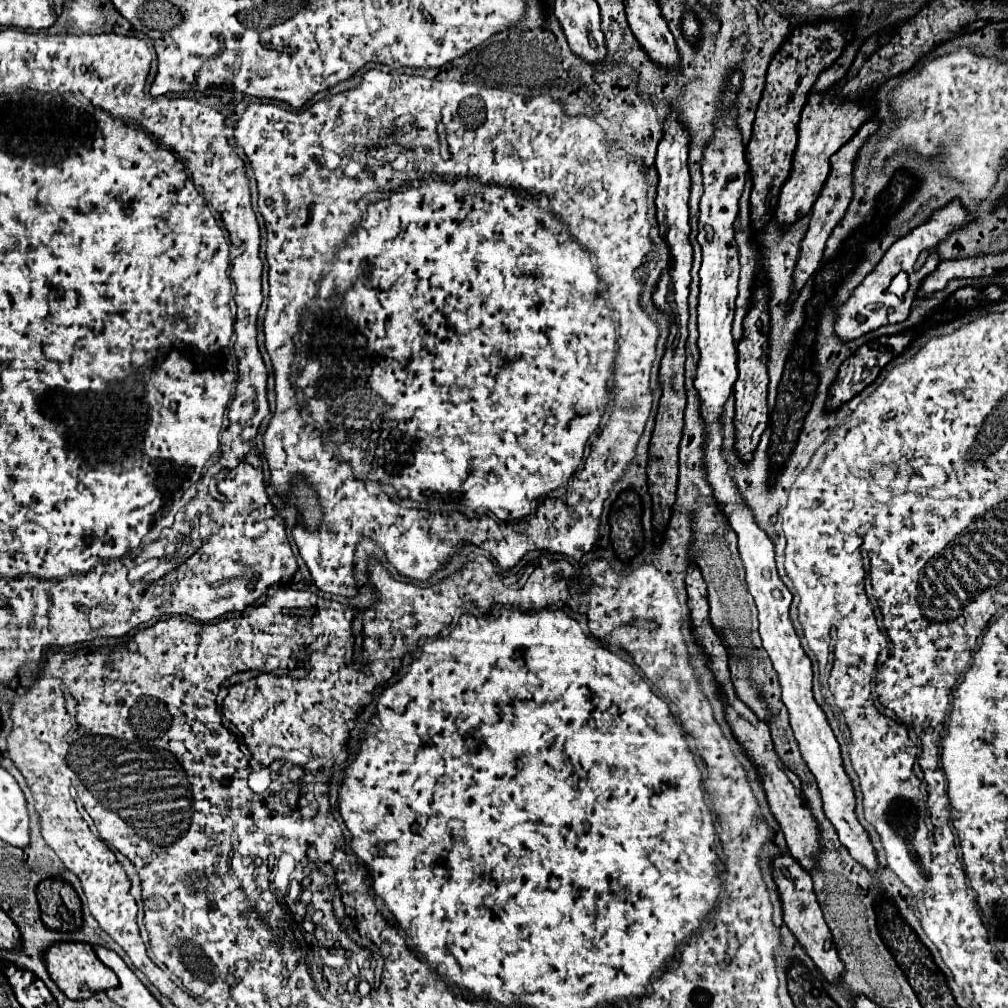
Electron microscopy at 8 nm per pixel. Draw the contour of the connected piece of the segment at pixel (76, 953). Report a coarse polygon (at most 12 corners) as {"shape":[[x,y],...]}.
{"shape":[[80,941],[44,951],[48,975],[70,999],[110,989],[118,977]]}

